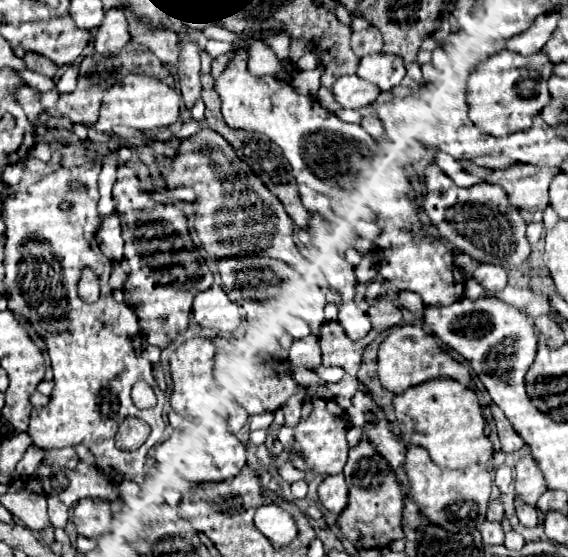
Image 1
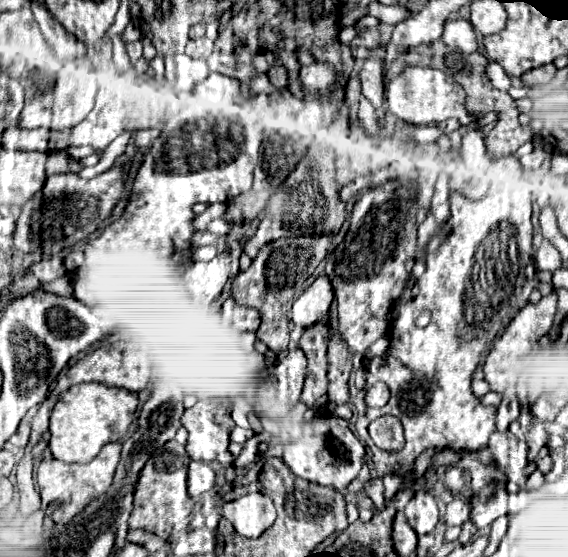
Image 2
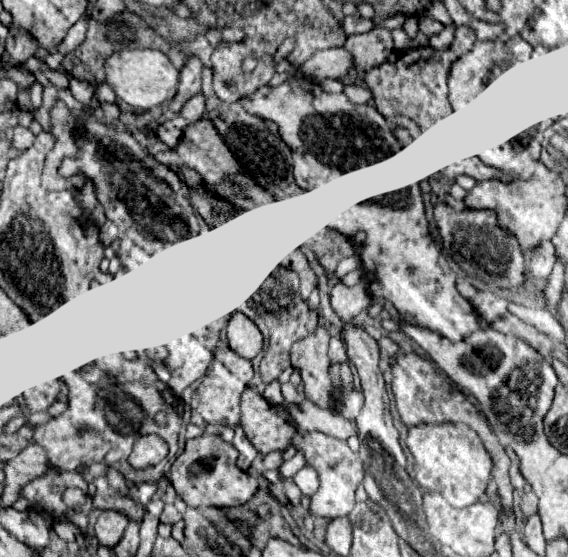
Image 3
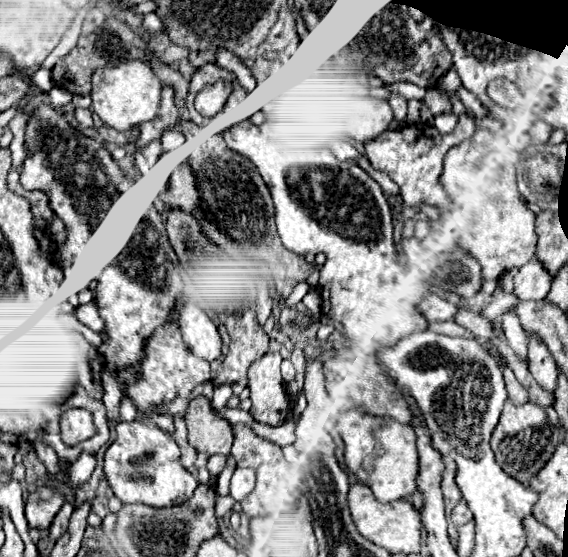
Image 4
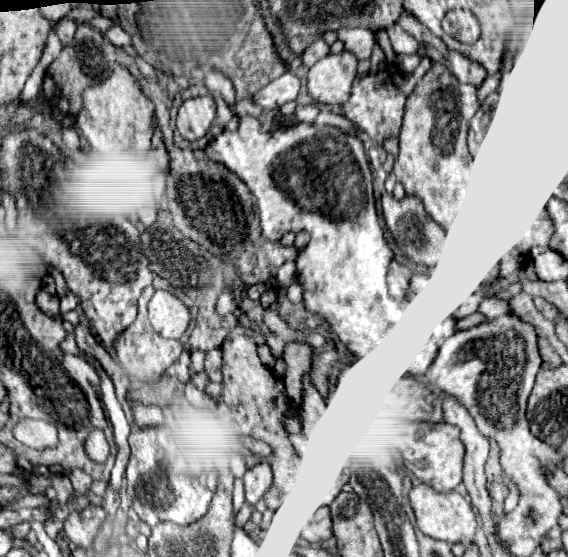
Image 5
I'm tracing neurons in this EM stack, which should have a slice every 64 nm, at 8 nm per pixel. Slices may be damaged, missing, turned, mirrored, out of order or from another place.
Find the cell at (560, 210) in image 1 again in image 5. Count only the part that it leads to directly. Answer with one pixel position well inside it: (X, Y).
(552, 266)

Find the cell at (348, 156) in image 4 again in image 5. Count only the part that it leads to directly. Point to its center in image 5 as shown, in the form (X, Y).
(309, 114)

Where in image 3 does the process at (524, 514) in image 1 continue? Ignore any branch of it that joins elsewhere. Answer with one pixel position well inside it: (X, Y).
(536, 540)

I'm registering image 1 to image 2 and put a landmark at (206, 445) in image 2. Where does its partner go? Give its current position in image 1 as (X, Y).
(325, 455)

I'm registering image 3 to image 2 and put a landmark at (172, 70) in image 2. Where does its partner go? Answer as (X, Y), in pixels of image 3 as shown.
(387, 40)

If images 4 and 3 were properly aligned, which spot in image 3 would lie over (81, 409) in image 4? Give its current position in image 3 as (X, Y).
(151, 434)

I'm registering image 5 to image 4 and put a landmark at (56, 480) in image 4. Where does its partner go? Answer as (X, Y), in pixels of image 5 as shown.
(91, 503)

